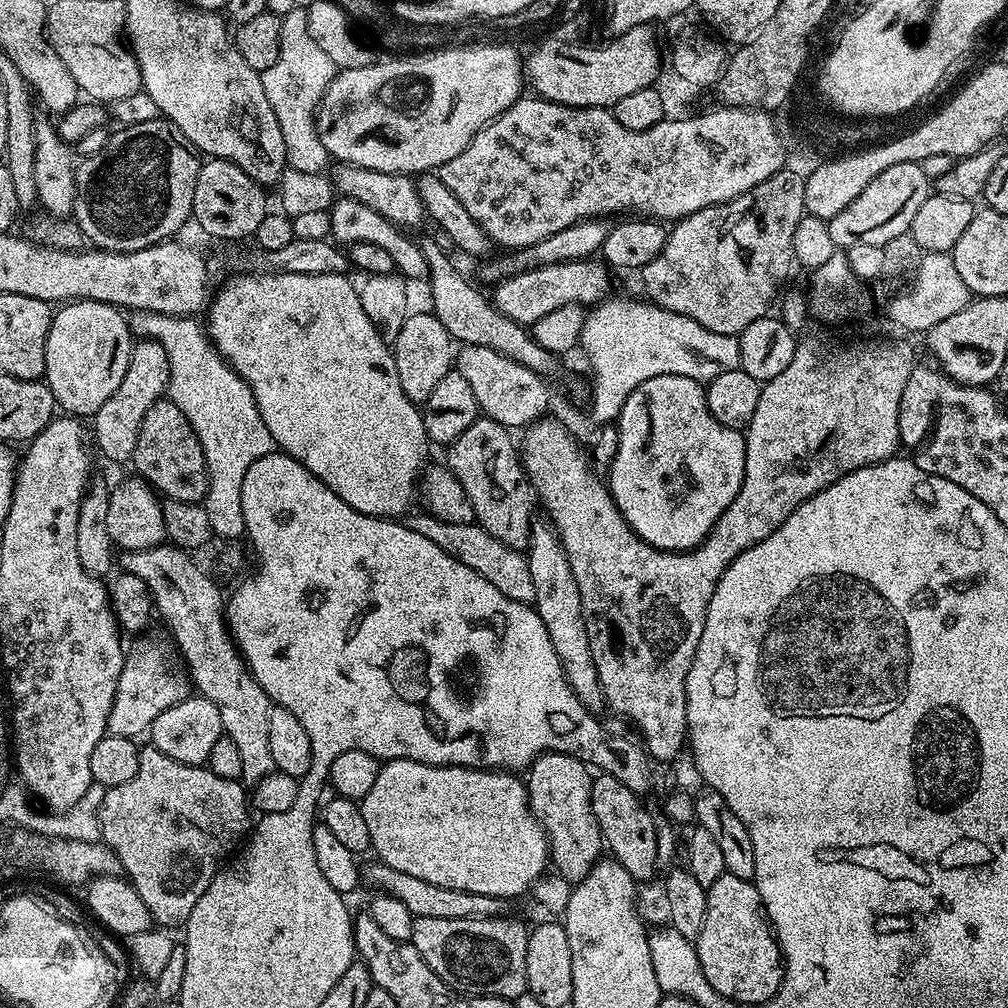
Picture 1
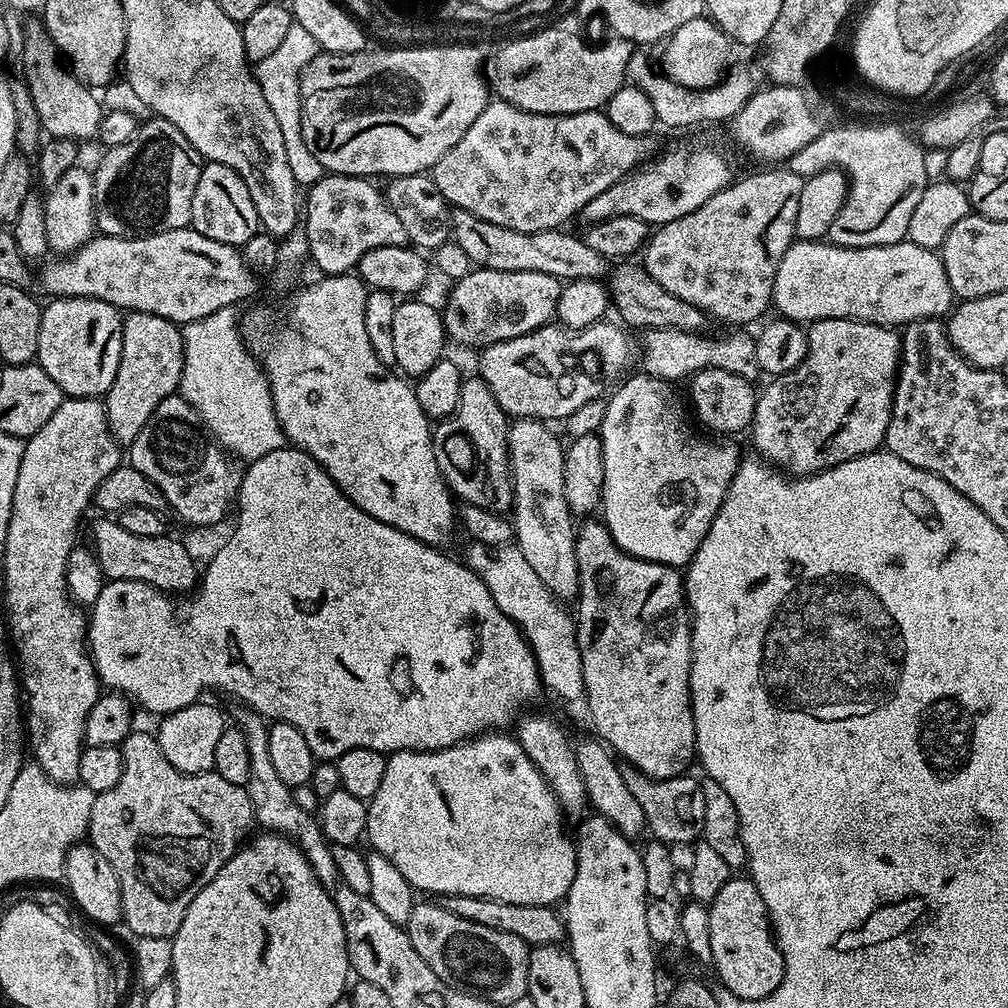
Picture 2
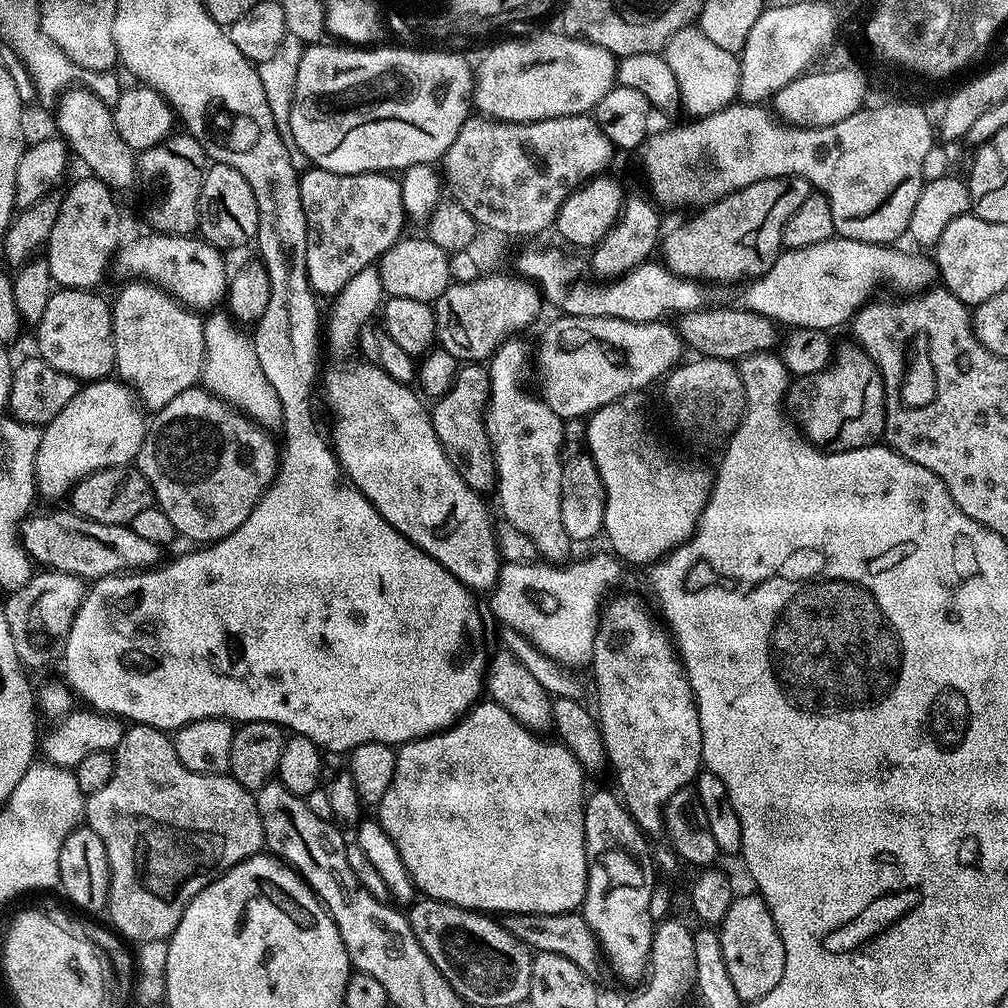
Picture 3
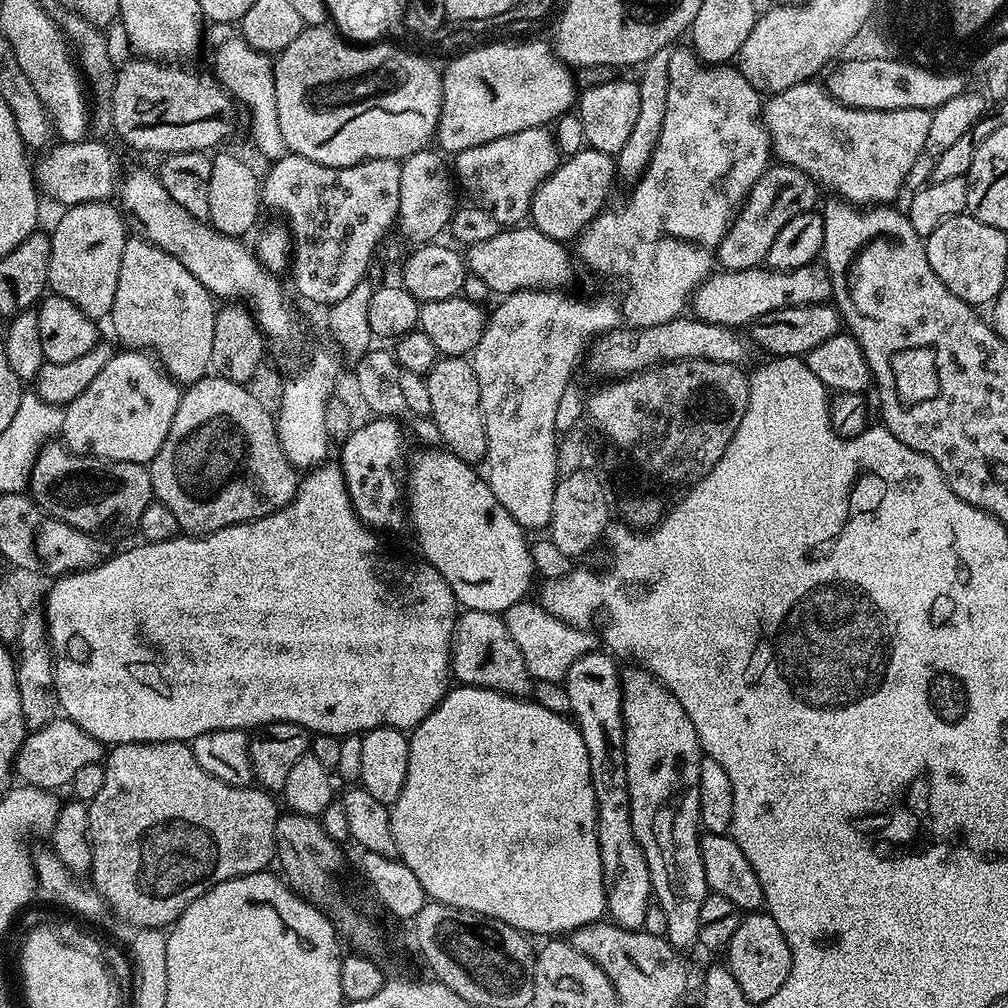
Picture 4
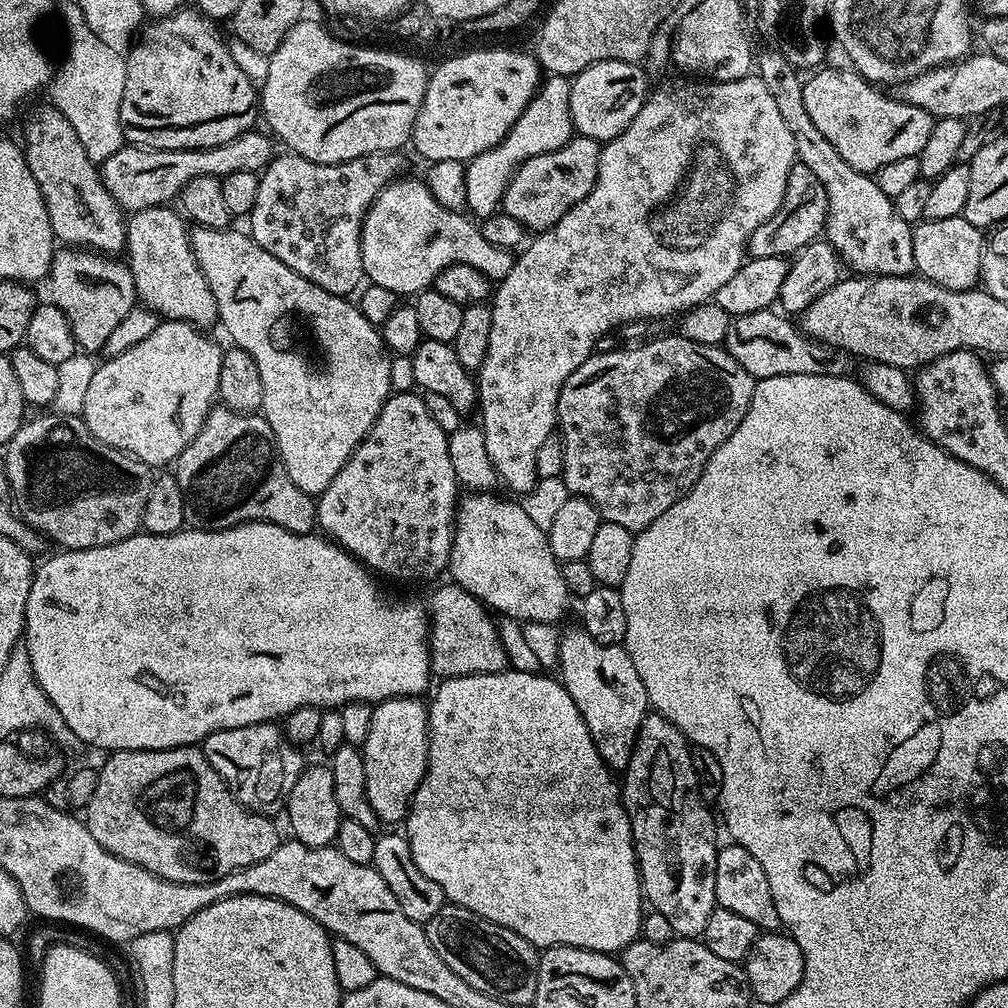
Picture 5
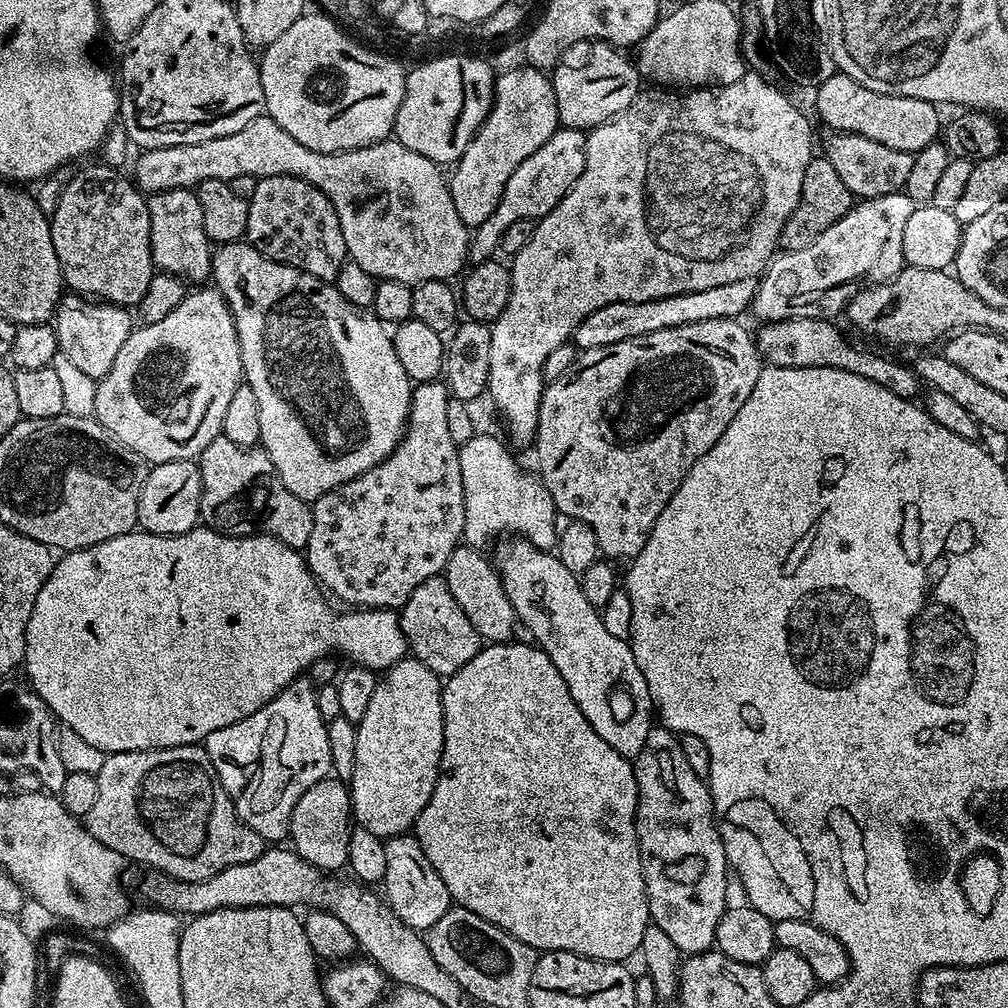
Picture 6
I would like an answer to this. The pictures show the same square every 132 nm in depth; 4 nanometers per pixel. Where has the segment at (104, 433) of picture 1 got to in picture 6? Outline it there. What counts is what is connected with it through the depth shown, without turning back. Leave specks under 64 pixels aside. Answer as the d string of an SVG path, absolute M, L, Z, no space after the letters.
M175 188L153 192L147 197L150 210L150 250L153 265L161 272L179 276L185 282L204 282L212 274L213 245L202 226L202 206L198 206L195 191Z

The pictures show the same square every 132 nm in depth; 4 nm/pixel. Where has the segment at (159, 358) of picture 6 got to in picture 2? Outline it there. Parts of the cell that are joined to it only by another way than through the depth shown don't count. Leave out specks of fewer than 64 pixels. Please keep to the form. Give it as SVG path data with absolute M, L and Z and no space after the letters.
M68 398L63 404L54 410L54 418L42 426L33 436L27 437L24 453L22 454L22 470L18 470L18 482L14 482L14 500L12 502L12 513L10 522L6 530L6 542L2 545L4 552L4 604L8 607L8 624L12 627L12 640L14 645L14 664L18 669L18 684L22 689L23 699L26 701L26 740L30 745L30 752L34 755L35 763L40 765L40 769L45 772L48 779L55 784L75 785L78 781L78 762L82 758L85 750L84 727L86 718L94 706L94 702L102 695L102 685L96 677L96 668L92 664L92 658L88 651L88 626L86 616L79 607L70 599L68 594L68 583L66 582L66 566L70 558L70 550L77 543L76 527L80 524L80 519L84 516L88 504L93 503L98 486L111 474L115 468L122 464L122 445L112 437L112 431L106 418L106 410L103 403L96 398Z

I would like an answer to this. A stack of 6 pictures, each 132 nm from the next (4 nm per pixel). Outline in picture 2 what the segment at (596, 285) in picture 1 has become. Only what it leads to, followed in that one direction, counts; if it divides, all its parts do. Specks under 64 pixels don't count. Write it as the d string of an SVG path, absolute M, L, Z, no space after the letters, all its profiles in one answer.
M473 267L471 272L451 285L448 305L443 305L447 339L480 350L490 344L524 336L535 328L543 328L556 315L561 287L561 281L550 274Z

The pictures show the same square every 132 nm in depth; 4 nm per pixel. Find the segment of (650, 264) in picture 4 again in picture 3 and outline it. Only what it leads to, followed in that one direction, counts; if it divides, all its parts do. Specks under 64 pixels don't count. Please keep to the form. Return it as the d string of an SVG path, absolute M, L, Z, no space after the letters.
M689 26L678 30L662 49L662 55L670 66L670 74L678 82L680 104L689 112L689 117L710 116L727 108L737 99L740 91L740 61L737 53L722 50L722 46L710 42L698 26Z

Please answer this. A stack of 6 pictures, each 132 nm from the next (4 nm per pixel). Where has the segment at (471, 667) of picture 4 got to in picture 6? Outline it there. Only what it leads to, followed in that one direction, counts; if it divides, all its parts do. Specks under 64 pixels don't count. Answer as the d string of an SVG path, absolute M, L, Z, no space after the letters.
M443 575L426 578L426 582L422 582L422 586L418 586L414 594L410 594L404 607L399 609L398 615L400 629L410 645L411 655L422 661L435 676L453 676L478 651L474 626L454 600Z

